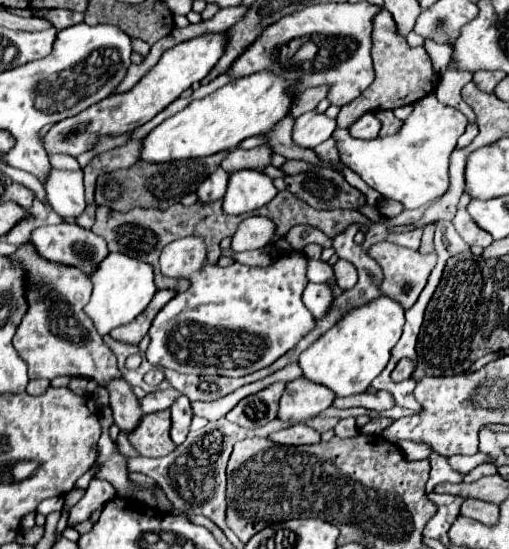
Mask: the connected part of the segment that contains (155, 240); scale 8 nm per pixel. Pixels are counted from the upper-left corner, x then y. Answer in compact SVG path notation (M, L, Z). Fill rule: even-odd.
M217 200L213 204L201 204L201 206L193 204L191 208L185 208L181 204L175 204L175 206L167 208L167 210L135 208L135 210L129 210L125 214L123 212L115 212L115 210L107 208L107 206L97 206L97 220L93 224L93 232L107 242L109 252L121 252L125 256L139 258L139 260L151 264L153 272L155 272L155 286L157 286L157 290L173 288L177 292L183 292L183 290L187 290L187 280L165 278L159 272L159 254L165 248L165 244L169 244L171 240L183 238L183 236L193 236L193 234L195 236L203 236L205 246L207 246L209 262L217 262L217 258L221 256L219 242L225 236L233 236L237 226L239 226L239 222L243 218L245 216L227 216L227 214L223 214L221 200Z

